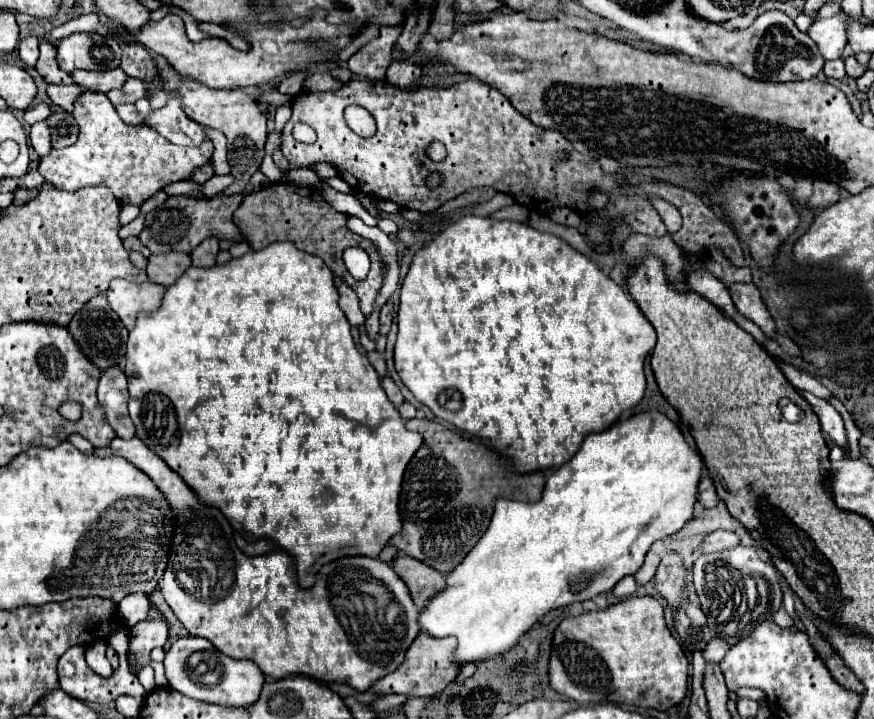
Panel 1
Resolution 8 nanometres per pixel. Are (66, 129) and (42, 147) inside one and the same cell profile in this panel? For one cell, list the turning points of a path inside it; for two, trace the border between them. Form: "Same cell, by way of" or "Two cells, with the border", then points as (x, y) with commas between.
Two cells, with the border (45, 121), (50, 129), (51, 145), (53, 149)

